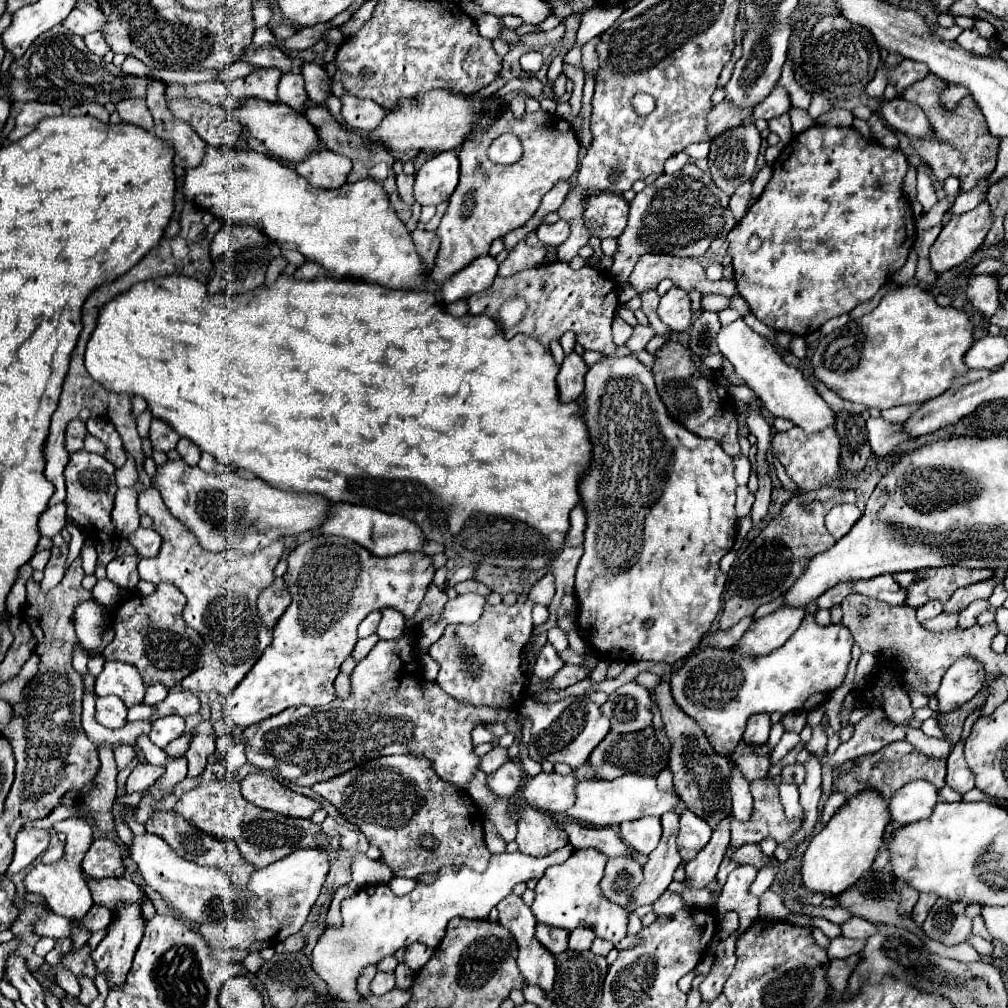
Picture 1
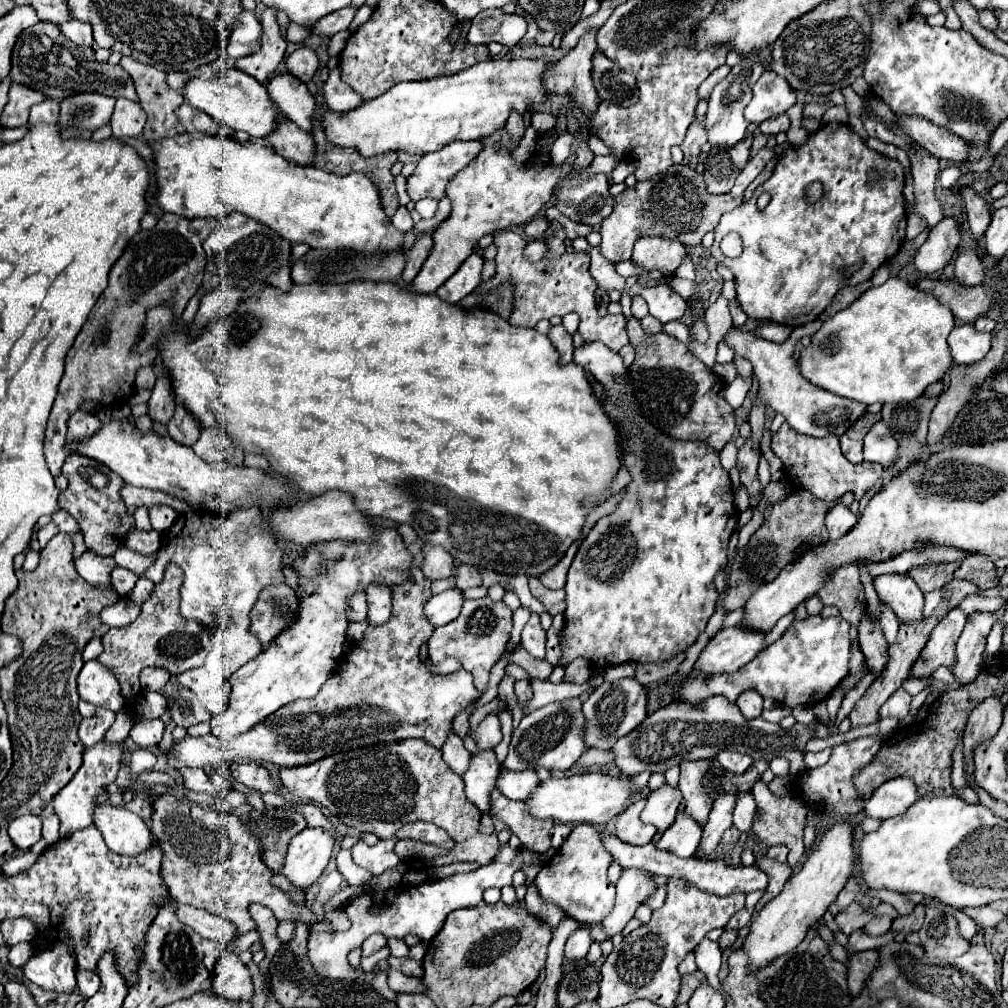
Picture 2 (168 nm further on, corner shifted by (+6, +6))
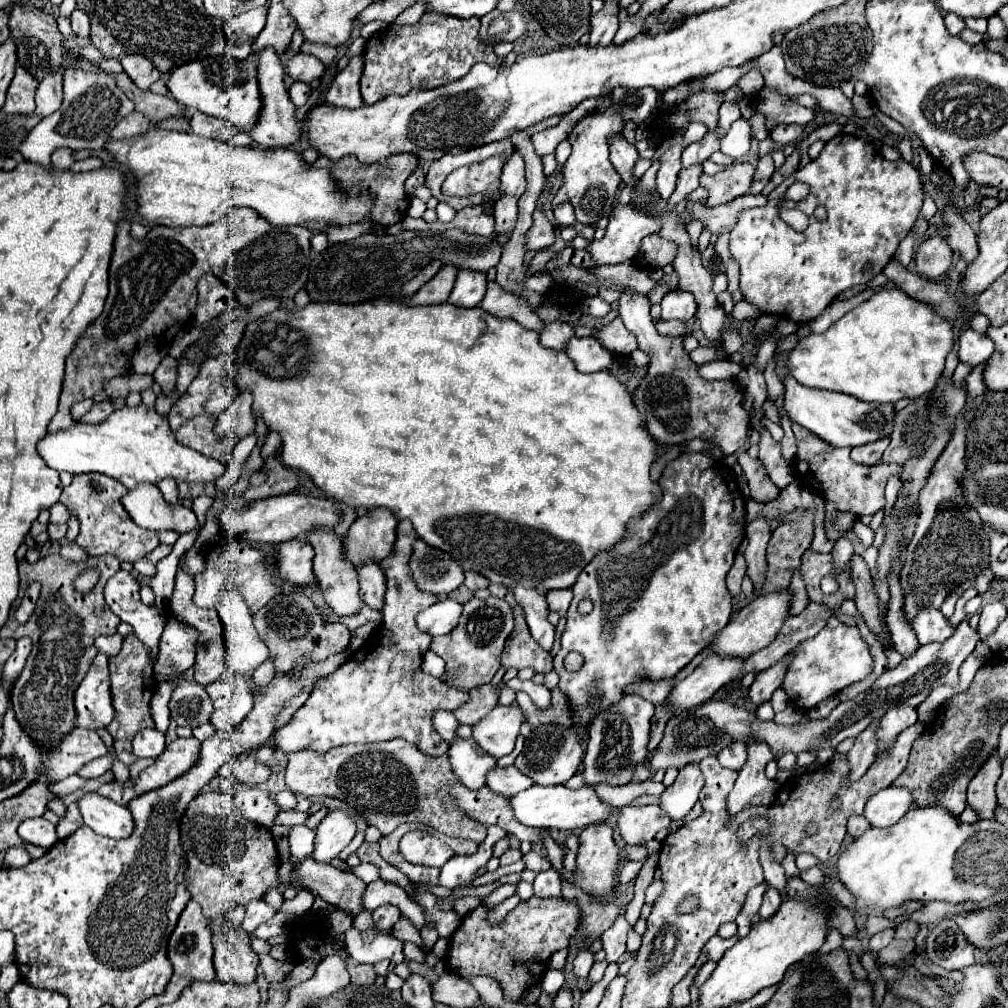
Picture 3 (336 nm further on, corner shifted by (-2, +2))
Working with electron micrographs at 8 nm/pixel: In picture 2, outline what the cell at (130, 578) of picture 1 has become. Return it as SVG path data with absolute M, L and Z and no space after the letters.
M114 567L114 571L112 571L112 585L114 585L116 593L128 595L132 591L132 587L136 585L136 581L138 581L138 577L130 569Z

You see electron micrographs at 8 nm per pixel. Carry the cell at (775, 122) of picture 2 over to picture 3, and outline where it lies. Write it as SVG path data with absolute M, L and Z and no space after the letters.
M778 125L774 131L772 131L772 139L778 143L778 145L792 145L792 143L798 143L804 135L804 127L802 125Z

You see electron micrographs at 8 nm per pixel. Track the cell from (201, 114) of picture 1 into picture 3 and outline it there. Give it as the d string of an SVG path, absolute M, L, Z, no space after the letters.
M196 111L192 115L190 127L192 127L192 133L196 133L196 135L220 139L220 141L230 141L234 137L234 133L238 131L230 121L224 121L220 117L210 117L210 115L200 113L200 111Z

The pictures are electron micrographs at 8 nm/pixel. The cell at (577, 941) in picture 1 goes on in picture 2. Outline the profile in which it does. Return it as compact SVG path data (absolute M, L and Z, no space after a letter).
M580 925L576 929L576 933L572 933L566 941L566 959L582 959L588 953L588 947L592 943L590 937L590 927L588 925Z

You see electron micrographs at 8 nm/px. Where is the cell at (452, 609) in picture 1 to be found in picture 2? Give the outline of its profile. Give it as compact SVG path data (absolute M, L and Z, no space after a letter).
M448 589L440 595L432 595L424 607L424 615L430 619L434 627L446 625L454 621L464 605L464 593L458 589Z

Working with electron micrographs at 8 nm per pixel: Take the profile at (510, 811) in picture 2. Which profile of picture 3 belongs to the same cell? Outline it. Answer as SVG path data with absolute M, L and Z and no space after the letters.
M454 783L450 787L450 797L470 819L480 821L486 827L498 825L520 841L540 841L540 829L528 829L526 825L520 825L516 817L512 817L512 809L508 809L508 799L488 787L472 791L460 783Z

